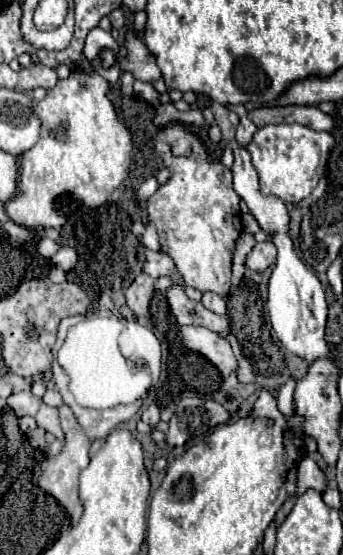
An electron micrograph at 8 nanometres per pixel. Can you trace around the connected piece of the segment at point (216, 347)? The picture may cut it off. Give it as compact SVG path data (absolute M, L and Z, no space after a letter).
M182 327L180 331L182 343L192 351L202 353L208 361L212 361L224 377L238 369L238 361L230 349L230 343L218 333L206 327Z

